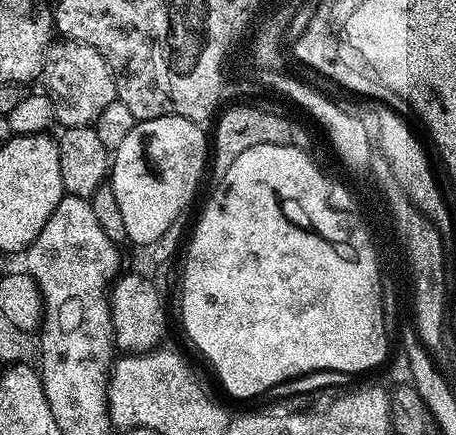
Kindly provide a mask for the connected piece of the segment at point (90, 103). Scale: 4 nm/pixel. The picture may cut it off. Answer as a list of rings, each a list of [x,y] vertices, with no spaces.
[[[55,40],[46,48],[42,64],[41,80],[46,80],[45,92],[54,101],[54,119],[62,129],[93,126],[98,116],[115,101],[118,88],[114,82],[104,55],[96,47],[88,47],[79,41]]]

